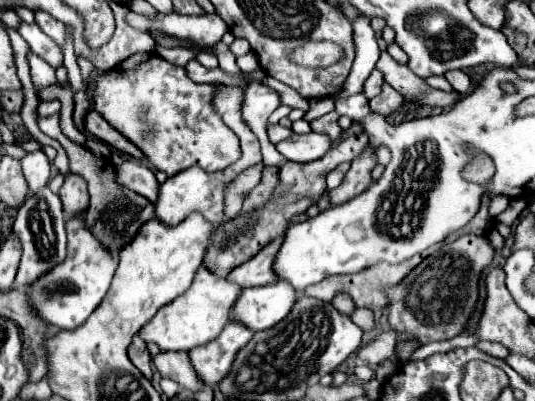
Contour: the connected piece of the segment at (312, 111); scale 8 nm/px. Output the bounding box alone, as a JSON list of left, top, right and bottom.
[303,98,335,122]

